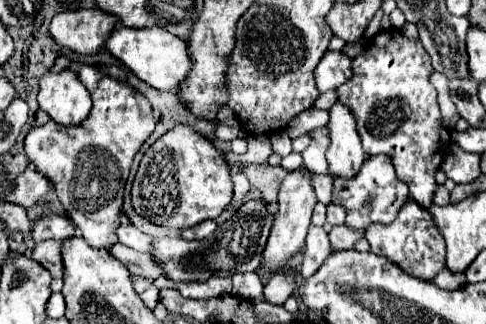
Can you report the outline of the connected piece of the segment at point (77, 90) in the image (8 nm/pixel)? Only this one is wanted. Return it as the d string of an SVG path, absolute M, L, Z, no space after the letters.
M72 69L44 73L40 79L38 103L62 125L80 125L92 109L92 97Z

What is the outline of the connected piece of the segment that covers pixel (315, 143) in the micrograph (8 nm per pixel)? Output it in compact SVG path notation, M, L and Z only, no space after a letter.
M314 129L312 133L312 141L310 145L302 151L302 159L304 159L304 167L312 169L312 171L326 171L326 149L328 149L328 135L326 129Z

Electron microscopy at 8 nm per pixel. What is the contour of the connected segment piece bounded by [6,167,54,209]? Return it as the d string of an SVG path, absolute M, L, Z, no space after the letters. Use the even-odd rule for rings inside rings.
M26 167L16 179L16 189L10 197L6 197L6 201L18 203L22 207L32 207L34 203L38 203L44 195L48 195L48 191L52 191L54 187L50 185L50 179L44 177L42 173L38 173L32 167Z

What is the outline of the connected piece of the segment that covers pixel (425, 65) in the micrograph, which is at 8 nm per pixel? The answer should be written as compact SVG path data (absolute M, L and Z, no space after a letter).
M388 29L374 35L370 45L352 61L352 71L352 79L338 89L338 101L346 103L354 111L364 151L368 155L390 155L398 179L410 187L410 197L418 201L418 205L430 209L434 191L438 187L434 175L442 163L442 157L446 155L444 149L450 147L450 131L442 123L438 91L430 83L430 75L434 71L430 65L430 55L420 41L408 39L400 29Z

